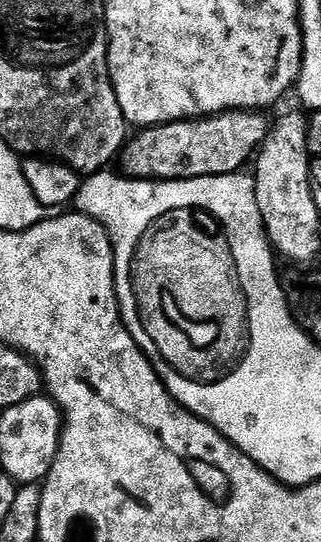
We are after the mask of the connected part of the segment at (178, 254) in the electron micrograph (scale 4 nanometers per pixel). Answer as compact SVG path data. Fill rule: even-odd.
M203 210L167 212L145 231L133 257L133 291L147 336L151 336L163 360L167 360L175 372L201 382L204 378L217 378L225 366L233 366L233 358L241 354L241 342L245 342L245 306L241 306L238 280L229 242L212 214ZM159 292L167 292L173 298L181 320L189 324L217 318L213 348L193 350L185 342L177 342L175 326L181 324L179 320L169 322L169 318L161 318L157 302Z

